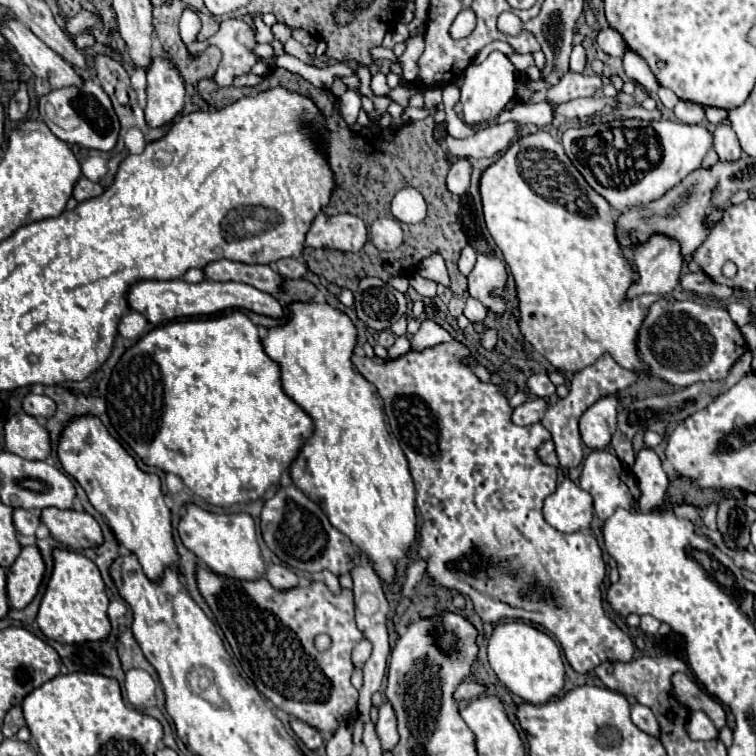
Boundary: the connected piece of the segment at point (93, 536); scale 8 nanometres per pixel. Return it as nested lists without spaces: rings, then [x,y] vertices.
[[[48,507],[42,511],[42,523],[50,529],[52,537],[72,549],[88,549],[104,543],[102,529],[98,521],[88,513],[78,513],[72,509]]]

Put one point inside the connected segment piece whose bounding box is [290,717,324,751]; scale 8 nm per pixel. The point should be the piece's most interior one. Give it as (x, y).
(308, 735)

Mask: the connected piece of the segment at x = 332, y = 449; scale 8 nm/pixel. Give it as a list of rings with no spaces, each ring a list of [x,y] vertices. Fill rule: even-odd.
[[[294,303],[292,319],[284,327],[268,329],[268,337],[262,339],[262,345],[266,355],[280,365],[280,379],[286,395],[296,401],[316,425],[314,435],[304,443],[298,459],[292,463],[290,477],[294,485],[316,501],[330,523],[366,555],[380,581],[394,585],[398,571],[408,565],[418,535],[416,489],[408,471],[408,461],[386,421],[384,403],[376,387],[360,375],[350,359],[356,345],[356,327],[346,313],[332,309],[328,303]]]

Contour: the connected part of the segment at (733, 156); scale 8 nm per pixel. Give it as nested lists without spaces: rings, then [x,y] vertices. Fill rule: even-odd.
[[[718,125],[718,129],[714,131],[714,149],[718,153],[718,159],[724,163],[740,159],[742,149],[740,149],[736,133],[730,129],[730,125]]]

